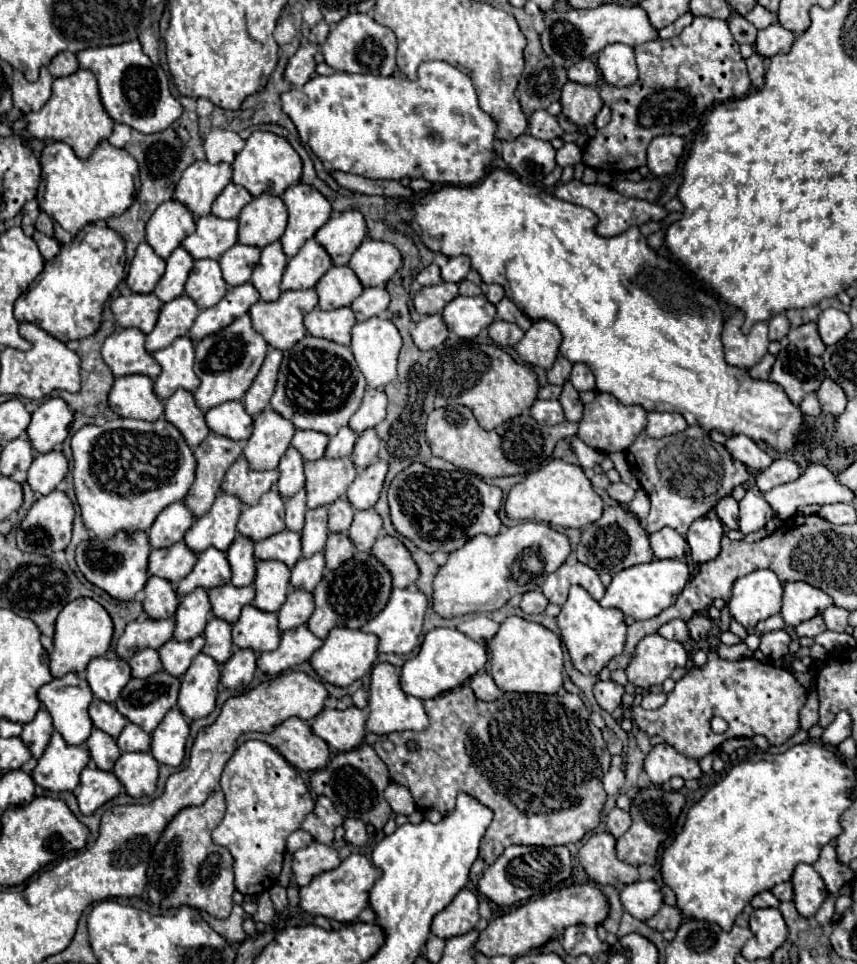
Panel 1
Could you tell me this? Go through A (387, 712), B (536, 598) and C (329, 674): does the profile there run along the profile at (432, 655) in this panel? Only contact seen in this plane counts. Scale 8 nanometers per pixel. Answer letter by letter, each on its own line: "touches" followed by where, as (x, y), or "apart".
A: touches (404, 691)
B: apart
C: apart

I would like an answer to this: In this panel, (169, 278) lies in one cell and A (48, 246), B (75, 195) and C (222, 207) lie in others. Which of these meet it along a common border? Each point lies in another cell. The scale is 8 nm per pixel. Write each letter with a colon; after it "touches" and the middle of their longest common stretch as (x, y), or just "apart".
A: apart
B: apart
C: apart

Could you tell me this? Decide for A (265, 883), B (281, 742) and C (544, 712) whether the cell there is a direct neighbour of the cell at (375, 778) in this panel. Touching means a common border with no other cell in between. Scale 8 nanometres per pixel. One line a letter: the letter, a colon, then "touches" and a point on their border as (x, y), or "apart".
A: touches (309, 788)
B: touches (324, 766)
C: touches (382, 761)

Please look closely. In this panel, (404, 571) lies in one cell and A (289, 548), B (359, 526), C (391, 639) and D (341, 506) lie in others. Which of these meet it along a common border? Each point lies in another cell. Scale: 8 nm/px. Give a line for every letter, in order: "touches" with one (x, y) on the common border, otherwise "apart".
A: apart
B: touches (375, 541)
C: touches (404, 587)
D: apart

